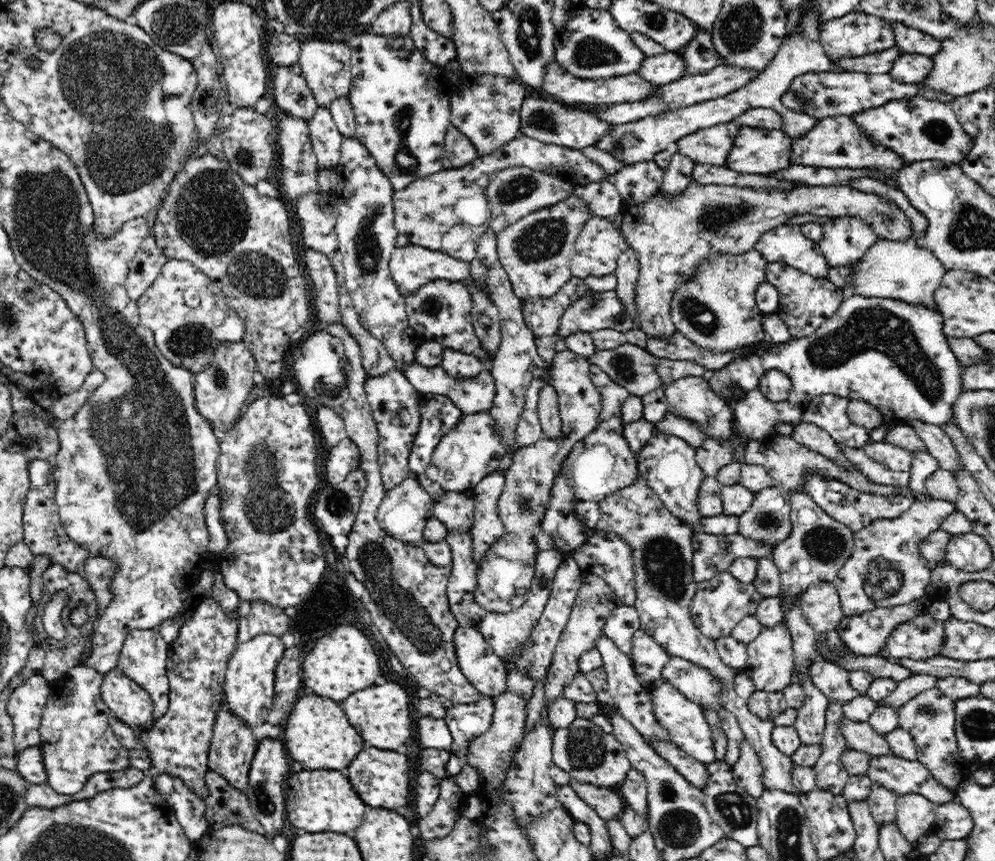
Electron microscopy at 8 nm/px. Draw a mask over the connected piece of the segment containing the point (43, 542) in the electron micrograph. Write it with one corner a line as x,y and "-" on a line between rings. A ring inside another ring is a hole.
50,481
47,485
31,488
24,504
24,538
26,546
32,554
46,554
51,564
59,564
66,572
81,572
85,560
88,558
86,550
79,544
71,542
62,521
59,519
59,508
55,501
56,483

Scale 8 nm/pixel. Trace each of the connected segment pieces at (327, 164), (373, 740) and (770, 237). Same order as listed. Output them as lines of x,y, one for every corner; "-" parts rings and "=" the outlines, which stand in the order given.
320,106
308,121
311,143
319,169
334,169
340,163
343,136
329,108
=
381,681
371,688
357,691
341,702
346,717
354,726
367,746
380,749
403,749
406,740
412,734
412,718
410,718
410,698
406,690
396,682
=
784,224
764,233
755,249
770,263
784,263
814,278
824,278
829,269
816,241
810,241
799,224

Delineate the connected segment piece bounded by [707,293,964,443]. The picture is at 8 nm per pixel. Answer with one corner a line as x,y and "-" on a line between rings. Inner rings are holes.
850,293
846,294
838,311
820,325
810,336
791,338
783,343
762,341
758,347
747,355
738,356
720,370
708,374
709,387
725,400
726,404
732,405
736,411
740,433
746,433
752,440
760,440
773,434
774,426
780,422
795,424
799,413
806,408
808,402
814,396
821,394
835,394
841,397
848,396
852,400
869,401
876,404
877,408
884,413
884,426
869,431
869,442
884,441
888,428
894,428
896,424
910,425
912,420
928,422
944,428
944,424
955,424
954,411
951,405
962,389
962,366
954,356
950,341
944,331
945,318
937,306
929,308
923,304
909,304
890,298
865,297
-
768,370
779,370
792,380
790,396
782,402
772,402
760,394
760,377
-
732,382
740,384
745,392
744,400
731,402
726,398
725,388

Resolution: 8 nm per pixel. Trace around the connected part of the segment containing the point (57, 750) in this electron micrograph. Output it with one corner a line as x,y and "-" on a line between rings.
80,667
69,668
62,677
49,684
50,696
46,702
42,714
39,731
41,732
40,742
37,747
43,756
43,765
48,776
48,785
60,795
72,795
78,793
90,776
99,772
120,772
130,768
130,753
118,740
115,732
110,727
110,720
113,713
101,697
101,687
104,674
96,668

